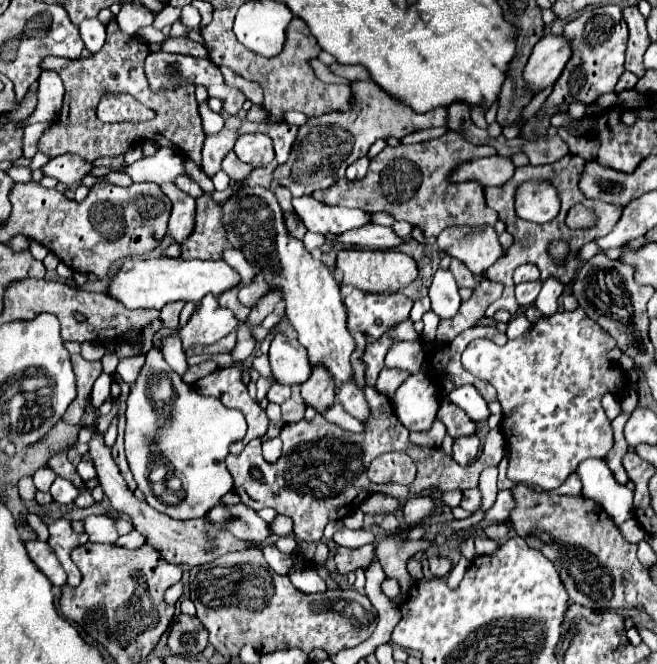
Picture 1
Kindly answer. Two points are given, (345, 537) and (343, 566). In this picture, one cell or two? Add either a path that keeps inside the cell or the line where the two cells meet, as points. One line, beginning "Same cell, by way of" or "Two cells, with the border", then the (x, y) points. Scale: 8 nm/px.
Two cells, with the border (334, 546), (356, 549), (368, 544), (374, 544)

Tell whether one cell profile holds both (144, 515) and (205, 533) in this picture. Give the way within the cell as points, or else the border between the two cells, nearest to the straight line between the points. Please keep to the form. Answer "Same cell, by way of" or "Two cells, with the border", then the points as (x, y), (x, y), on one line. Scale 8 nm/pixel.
Same cell, by way of (174, 536)

